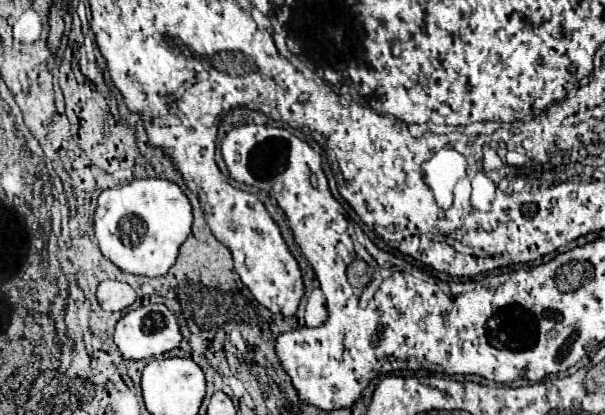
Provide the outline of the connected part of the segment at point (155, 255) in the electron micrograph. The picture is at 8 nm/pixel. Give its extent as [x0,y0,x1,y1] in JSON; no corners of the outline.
[95,179,191,277]

